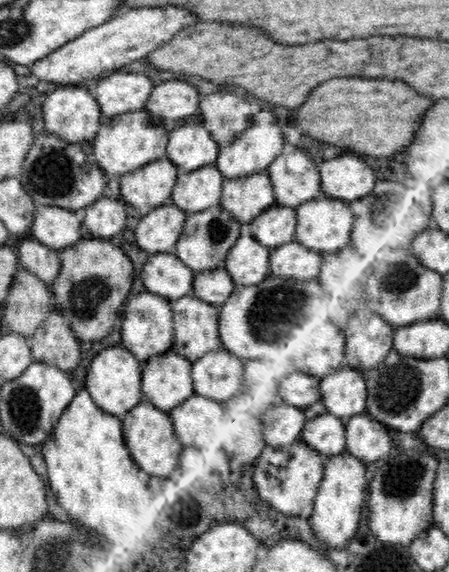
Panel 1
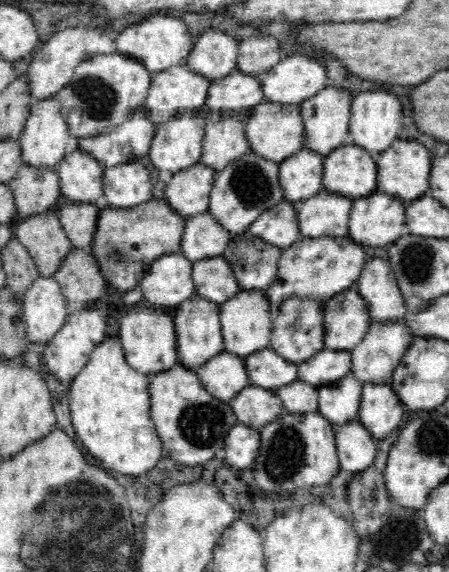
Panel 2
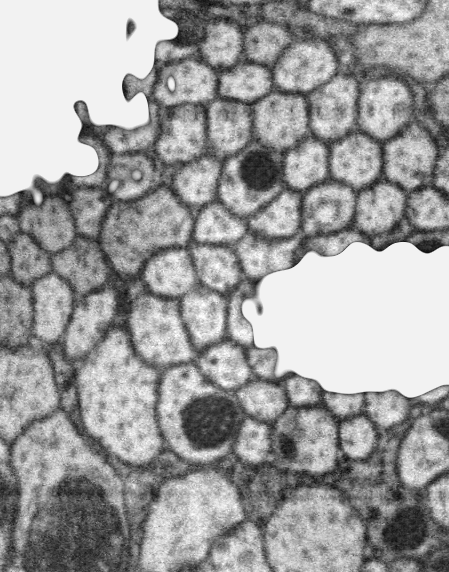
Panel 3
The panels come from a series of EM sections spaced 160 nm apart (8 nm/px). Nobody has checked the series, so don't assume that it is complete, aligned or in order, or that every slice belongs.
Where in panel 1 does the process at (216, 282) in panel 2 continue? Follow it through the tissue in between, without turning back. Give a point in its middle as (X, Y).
(196, 328)

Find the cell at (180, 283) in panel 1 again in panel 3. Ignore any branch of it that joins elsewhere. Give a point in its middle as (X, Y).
(214, 225)

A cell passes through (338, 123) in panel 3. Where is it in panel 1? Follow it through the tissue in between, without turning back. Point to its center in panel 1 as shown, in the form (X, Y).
(295, 179)

